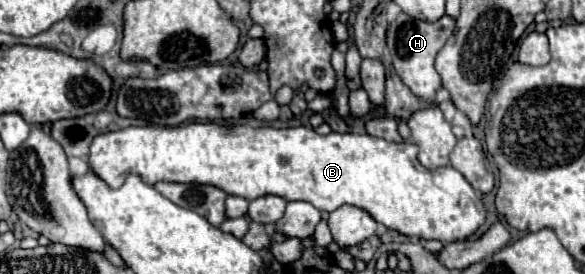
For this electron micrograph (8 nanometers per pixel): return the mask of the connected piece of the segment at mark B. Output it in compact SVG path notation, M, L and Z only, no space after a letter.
M192 121L192 123L184 123L178 127L162 127L162 125L146 125L146 127L128 127L128 129L120 129L120 131L112 131L112 133L100 133L90 147L90 169L94 171L94 175L98 175L108 187L118 189L124 179L128 175L138 175L142 177L144 183L154 185L158 181L168 181L168 183L204 183L204 185L214 185L218 189L222 189L228 195L238 195L244 197L248 201L260 197L260 195L280 195L286 201L308 201L312 203L316 209L320 211L334 211L340 205L354 205L364 209L376 223L386 225L388 229L394 229L406 237L418 237L418 239L438 239L442 243L450 243L450 241L462 241L470 235L474 235L478 231L478 227L486 221L486 209L482 203L482 195L466 181L466 177L456 171L454 167L446 165L446 167L438 167L438 169L426 169L420 165L418 161L418 147L414 143L388 143L384 139L372 137L368 133L328 133L328 135L318 135L312 127L290 127L290 129L276 129L276 127L258 127L252 129L248 125L236 125L236 127L220 127L214 123L202 123L202 121Z

